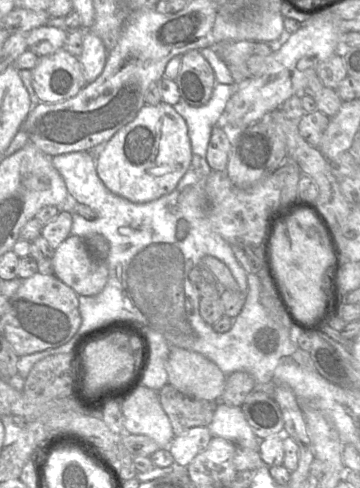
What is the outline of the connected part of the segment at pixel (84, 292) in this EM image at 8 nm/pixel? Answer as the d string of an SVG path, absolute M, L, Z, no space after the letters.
M70 235L54 250L52 266L54 275L78 296L96 296L108 281L105 259L93 257L79 236Z

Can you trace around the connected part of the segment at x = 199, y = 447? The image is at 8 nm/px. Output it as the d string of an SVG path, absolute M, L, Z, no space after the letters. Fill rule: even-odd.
M206 426L192 427L185 433L175 436L168 449L176 466L186 468L207 447L212 438L213 435Z

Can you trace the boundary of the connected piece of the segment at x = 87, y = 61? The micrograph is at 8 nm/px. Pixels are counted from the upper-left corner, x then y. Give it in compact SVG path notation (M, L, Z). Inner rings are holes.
M85 30L83 50L78 57L87 83L93 82L103 71L108 51L99 36L91 30Z

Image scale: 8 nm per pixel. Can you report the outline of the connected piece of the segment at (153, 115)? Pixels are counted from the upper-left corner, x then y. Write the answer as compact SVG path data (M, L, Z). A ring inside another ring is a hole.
M161 102L156 106L145 104L132 122L99 149L95 163L99 178L112 193L142 204L171 193L191 160L191 142L184 118L173 106Z

